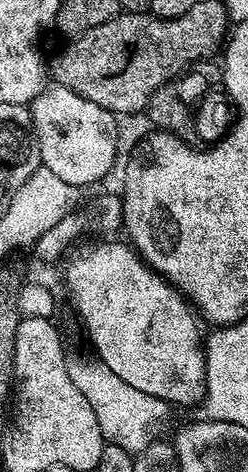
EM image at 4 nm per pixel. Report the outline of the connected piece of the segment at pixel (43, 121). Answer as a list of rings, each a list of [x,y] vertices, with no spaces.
[[[59,84],[45,88],[30,104],[35,145],[42,165],[66,184],[86,188],[104,178],[116,162],[116,122],[108,110]]]

